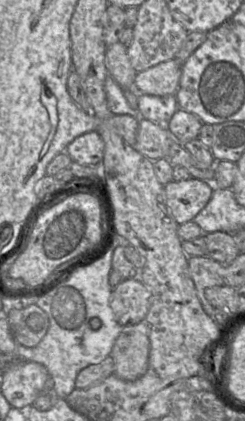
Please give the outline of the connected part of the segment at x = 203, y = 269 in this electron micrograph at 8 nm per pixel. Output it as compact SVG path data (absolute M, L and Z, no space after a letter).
M208 256L189 257L188 265L203 310L214 319L215 308L206 299L205 290L208 287L224 285L224 265Z

